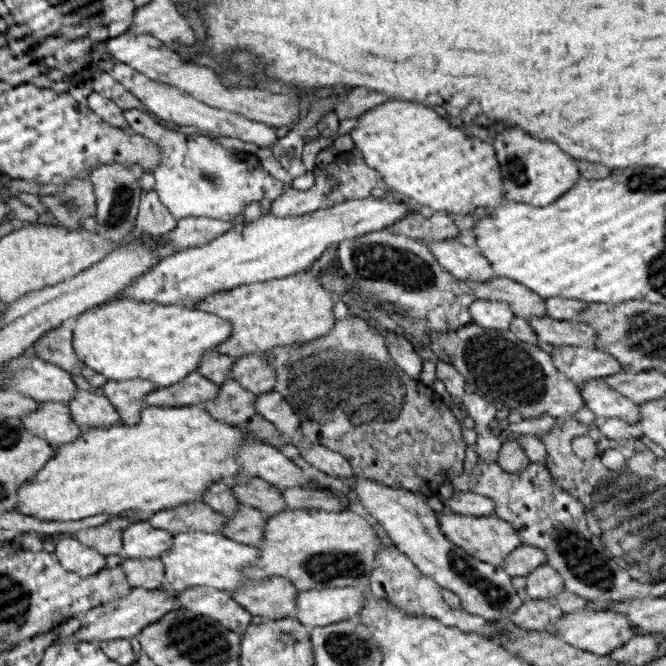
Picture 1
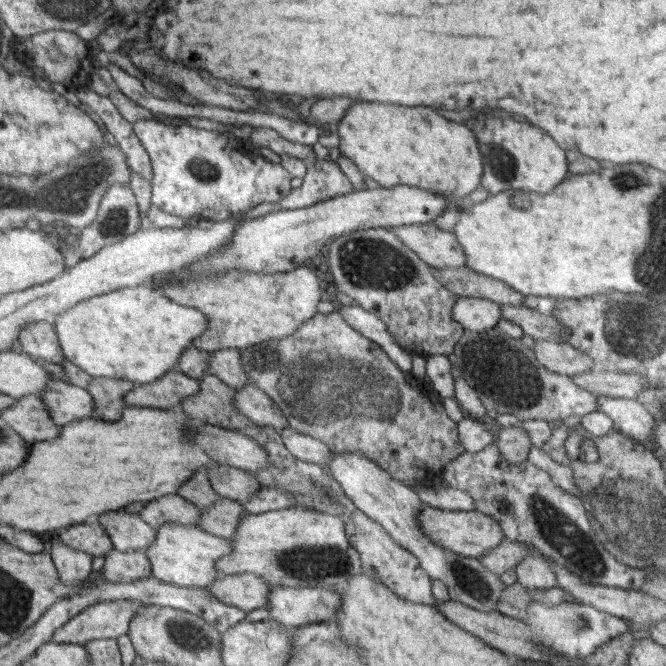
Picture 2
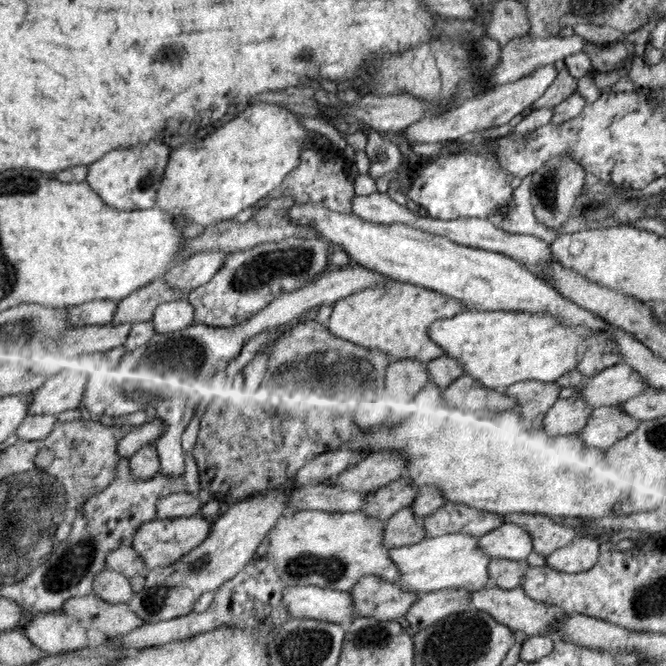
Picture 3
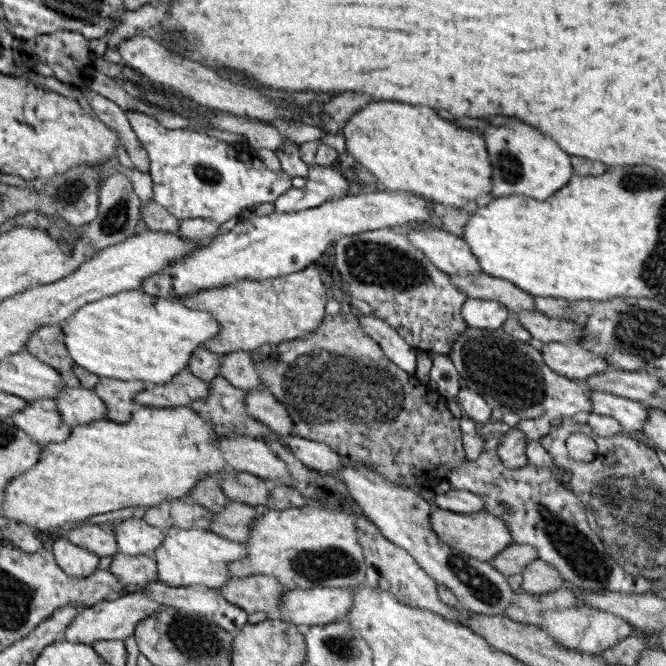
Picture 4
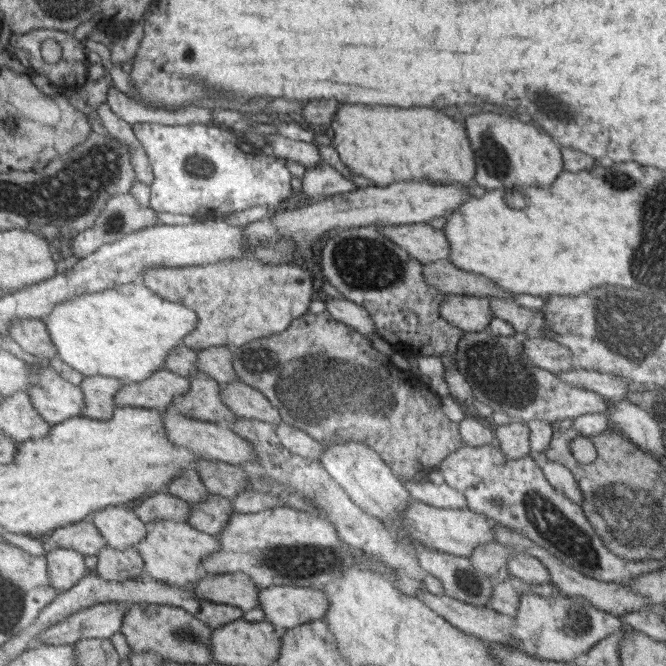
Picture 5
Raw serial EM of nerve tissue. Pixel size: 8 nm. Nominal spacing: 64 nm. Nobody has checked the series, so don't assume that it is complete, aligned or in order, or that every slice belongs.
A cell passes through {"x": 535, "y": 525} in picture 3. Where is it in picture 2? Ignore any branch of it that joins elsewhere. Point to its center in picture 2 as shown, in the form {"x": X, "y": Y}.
{"x": 91, "y": 537}

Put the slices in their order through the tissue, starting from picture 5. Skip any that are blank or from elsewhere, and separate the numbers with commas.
5, 2, 4, 1, 3

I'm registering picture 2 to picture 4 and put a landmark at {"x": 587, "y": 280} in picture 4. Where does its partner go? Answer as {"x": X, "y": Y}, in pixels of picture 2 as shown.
{"x": 587, "y": 280}

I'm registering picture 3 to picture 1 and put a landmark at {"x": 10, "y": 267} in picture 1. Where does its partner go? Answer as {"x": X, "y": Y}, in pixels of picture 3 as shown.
{"x": 661, "y": 268}

